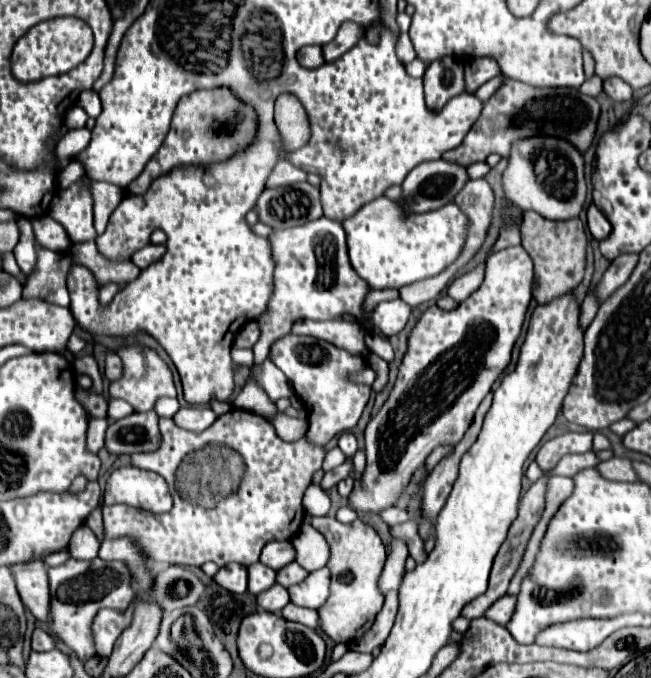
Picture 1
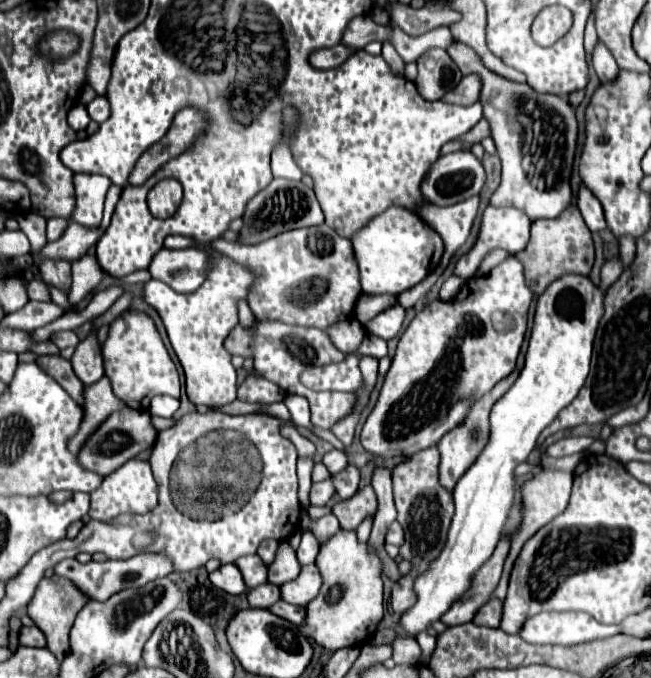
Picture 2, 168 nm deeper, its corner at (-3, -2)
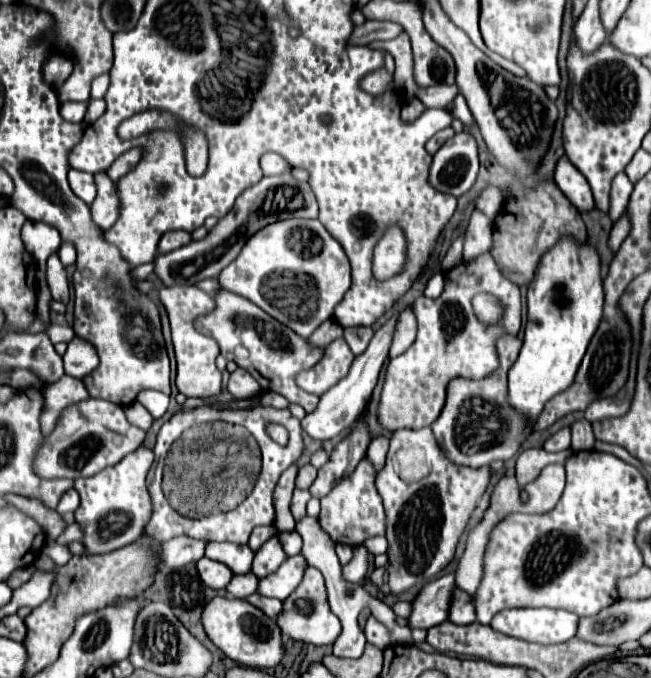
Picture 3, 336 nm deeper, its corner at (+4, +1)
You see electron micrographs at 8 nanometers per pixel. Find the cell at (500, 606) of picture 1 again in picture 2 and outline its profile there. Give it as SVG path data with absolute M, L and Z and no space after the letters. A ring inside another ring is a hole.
M491 598L491 602L487 602L487 606L483 606L483 610L479 610L479 614L477 614L477 618L473 622L479 624L479 626L499 628L501 616L503 616L503 600Z

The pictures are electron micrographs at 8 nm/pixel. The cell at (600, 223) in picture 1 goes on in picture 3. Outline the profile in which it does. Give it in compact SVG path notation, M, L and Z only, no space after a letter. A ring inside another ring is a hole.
M564 155L558 159L554 169L554 181L562 189L562 193L570 199L572 205L578 207L578 211L590 211L594 209L594 197L588 187L588 181L576 167L570 163L570 159Z

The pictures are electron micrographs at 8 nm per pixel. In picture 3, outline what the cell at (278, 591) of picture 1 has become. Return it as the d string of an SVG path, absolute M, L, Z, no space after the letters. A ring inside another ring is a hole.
M244 573L244 575L234 575L232 581L228 583L226 591L228 591L232 597L246 599L248 595L256 593L256 587L258 587L258 577L252 575L252 573Z

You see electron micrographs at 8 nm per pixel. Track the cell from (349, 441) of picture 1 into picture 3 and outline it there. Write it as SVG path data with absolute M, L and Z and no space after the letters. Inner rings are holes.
M398 315L390 317L390 319L374 333L368 349L354 359L352 371L348 373L348 377L344 377L338 385L334 385L332 389L328 389L328 391L320 397L318 407L302 419L302 429L304 429L312 439L326 441L326 439L336 437L338 433L346 431L346 429L356 421L356 417L364 411L366 401L370 399L370 395L372 395L372 391L374 391L374 387L376 387L380 369L382 369L384 361L388 359L388 351L390 351L390 345L392 345L392 337L394 337L394 331L396 331L396 323L398 323Z

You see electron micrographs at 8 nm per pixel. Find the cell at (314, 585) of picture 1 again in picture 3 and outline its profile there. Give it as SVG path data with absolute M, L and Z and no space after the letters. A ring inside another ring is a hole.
M302 555L288 557L272 575L266 575L258 583L258 593L274 599L288 599L288 595L298 587L308 563Z

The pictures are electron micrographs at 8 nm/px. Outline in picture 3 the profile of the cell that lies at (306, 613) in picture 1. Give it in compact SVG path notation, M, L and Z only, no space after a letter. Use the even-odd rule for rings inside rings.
M258 593L250 595L246 601L252 603L254 607L258 607L260 611L264 611L264 613L266 613L268 617L272 617L272 619L282 611L282 601L278 601L278 599L268 599L268 597L262 597L262 595L258 595Z

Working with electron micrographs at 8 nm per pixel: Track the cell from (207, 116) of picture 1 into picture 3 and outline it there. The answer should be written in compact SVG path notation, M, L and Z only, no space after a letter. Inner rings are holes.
M128 149L128 151L124 151L108 169L106 169L106 173L110 175L110 179L114 179L114 181L118 181L120 177L124 177L132 167L136 167L136 163L140 161L140 155L142 151L140 149Z

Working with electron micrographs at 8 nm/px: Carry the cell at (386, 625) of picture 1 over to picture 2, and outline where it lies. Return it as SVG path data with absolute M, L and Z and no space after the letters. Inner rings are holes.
M431 446L421 450L415 458L405 460L393 470L393 494L397 506L397 520L405 530L405 544L401 546L401 556L415 564L415 570L403 576L391 594L391 610L395 614L403 614L403 610L411 608L415 602L415 594L411 590L411 582L419 570L427 570L427 564L439 556L443 542L447 538L447 526L451 524L451 492L445 492L437 480L437 466L439 466L439 450Z

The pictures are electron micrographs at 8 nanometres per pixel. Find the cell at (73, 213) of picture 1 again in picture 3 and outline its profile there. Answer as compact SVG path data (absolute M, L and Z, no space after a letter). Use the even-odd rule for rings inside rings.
M70 169L68 181L70 181L72 191L74 191L82 201L86 201L88 205L94 201L94 197L96 197L96 183L94 183L94 175L92 175L92 173L78 171L78 169Z

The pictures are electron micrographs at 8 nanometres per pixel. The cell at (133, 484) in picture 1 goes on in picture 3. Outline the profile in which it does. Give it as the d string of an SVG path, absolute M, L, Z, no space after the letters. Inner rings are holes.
M140 445L118 465L100 471L88 479L76 479L74 489L80 495L80 507L74 517L82 527L82 545L86 555L102 555L126 547L144 535L144 527L152 517L152 499L146 487L146 475L154 463L154 451Z

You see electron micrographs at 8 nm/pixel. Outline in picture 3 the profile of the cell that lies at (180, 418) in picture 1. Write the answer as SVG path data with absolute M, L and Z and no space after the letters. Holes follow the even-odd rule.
M132 403L132 405L124 407L124 413L126 413L126 419L128 419L132 425L140 427L142 431L148 431L150 425L152 425L152 421L154 421L152 415L150 415L140 403Z

